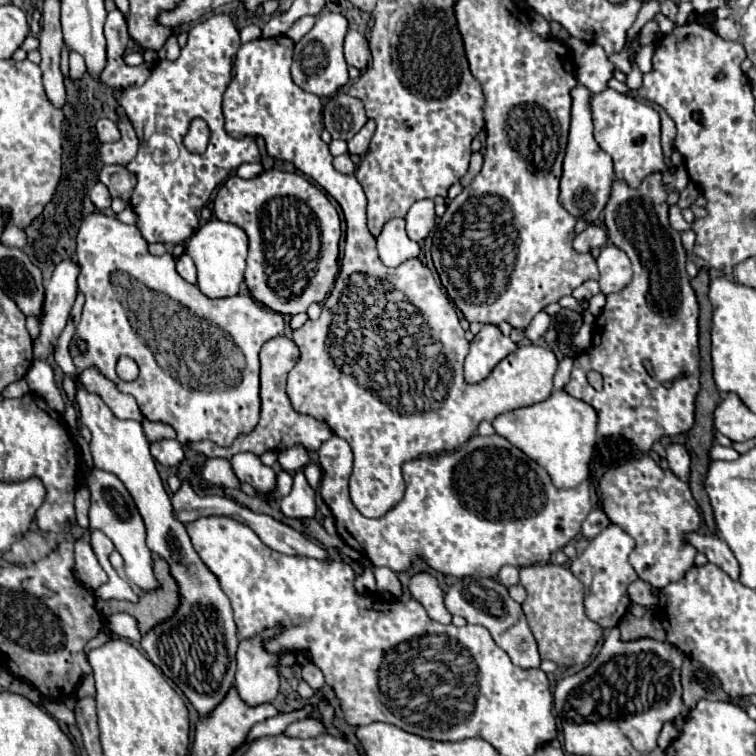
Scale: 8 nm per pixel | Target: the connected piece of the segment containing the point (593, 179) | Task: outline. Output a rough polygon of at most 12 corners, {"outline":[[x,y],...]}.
{"outline":[[592,93],[572,95],[560,203],[598,223],[614,181],[592,135]]}

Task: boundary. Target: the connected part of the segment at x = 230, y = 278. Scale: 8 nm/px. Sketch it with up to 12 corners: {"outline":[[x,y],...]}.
{"outline":[[204,223],[186,243],[210,299],[236,295],[248,237]]}

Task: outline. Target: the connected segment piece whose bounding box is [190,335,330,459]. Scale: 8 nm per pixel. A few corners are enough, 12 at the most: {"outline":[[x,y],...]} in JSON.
{"outline":[[286,335],[260,351],[258,425],[230,447],[198,441],[206,457],[262,455],[328,441],[330,427],[294,411],[286,377],[300,351]]}

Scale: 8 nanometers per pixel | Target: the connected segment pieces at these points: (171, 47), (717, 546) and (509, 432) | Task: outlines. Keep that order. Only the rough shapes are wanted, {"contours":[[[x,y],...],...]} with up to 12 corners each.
{"contours":[[[176,35],[168,37],[160,57],[174,61],[180,55]],[[694,531],[686,535],[696,551],[732,579],[738,561],[722,539]],[[554,391],[498,415],[500,437],[556,487],[588,477],[594,407]]]}

